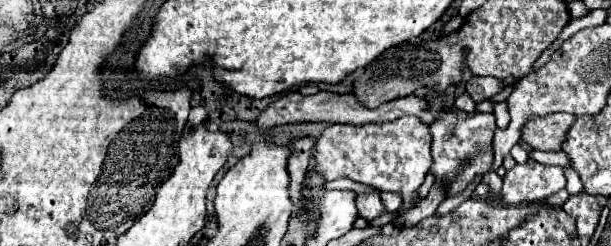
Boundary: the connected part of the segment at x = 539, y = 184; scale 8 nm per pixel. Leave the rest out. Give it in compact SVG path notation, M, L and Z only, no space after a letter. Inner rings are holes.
M527 160L525 164L517 164L515 168L507 170L503 178L503 198L511 206L535 202L555 194L565 185L566 178L561 166L545 166L535 160Z

